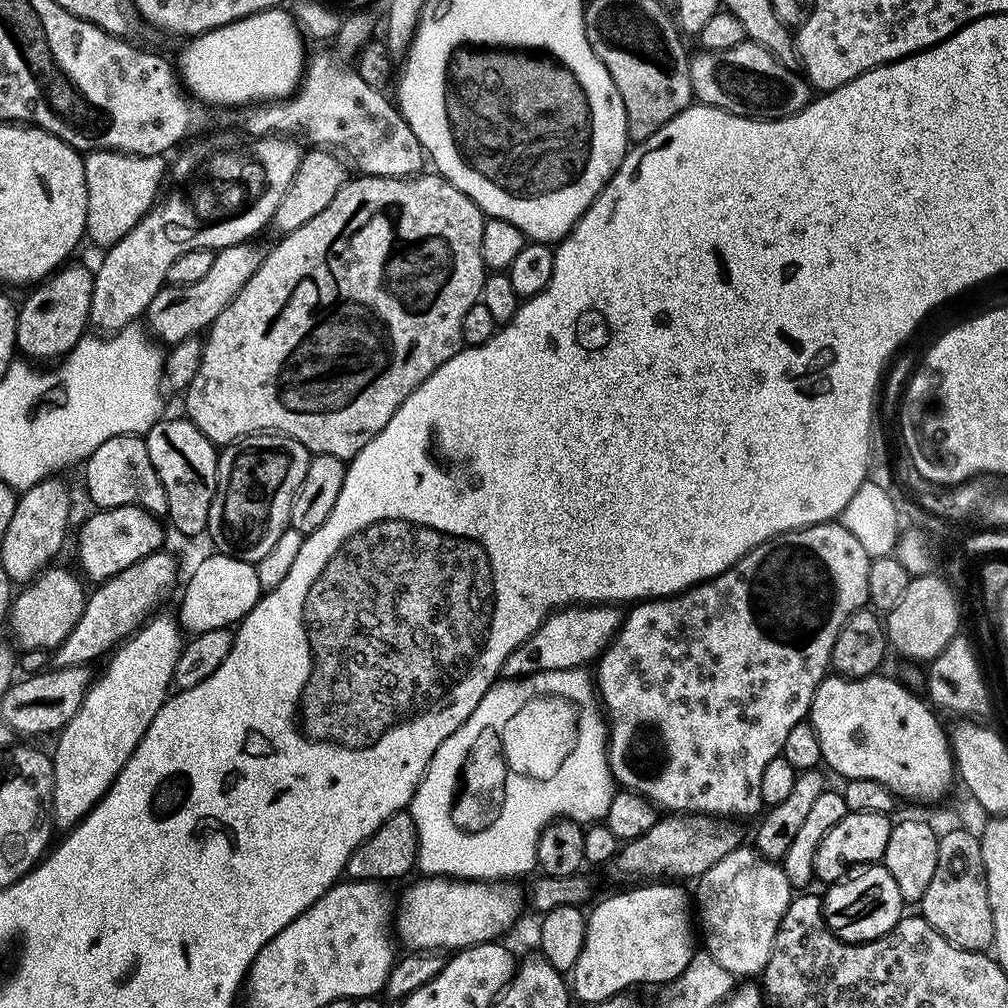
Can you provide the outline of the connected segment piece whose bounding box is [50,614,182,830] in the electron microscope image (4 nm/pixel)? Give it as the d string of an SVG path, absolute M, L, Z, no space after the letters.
M156 614L151 617L143 626L136 631L136 635L128 637L123 644L119 645L107 657L106 663L108 665L104 668L104 673L100 677L93 679L88 685L88 693L86 698L82 702L82 706L78 710L78 714L74 714L74 718L70 718L70 722L65 728L61 728L58 735L55 737L56 740L56 752L51 753L52 757L52 773L54 774L54 782L52 783L52 802L50 805L50 816L54 821L57 829L64 828L63 830L70 830L77 822L84 819L84 816L91 810L97 802L99 802L105 794L110 790L110 786L114 782L114 778L118 778L118 774L122 770L122 766L126 766L126 762L134 754L134 750L138 746L138 742L146 734L146 730L150 726L150 722L154 722L154 714L158 714L158 710L164 704L165 700L170 695L170 685L173 683L176 674L176 663L180 657L180 649L182 647L182 629L175 619L172 620L168 616L160 616Z

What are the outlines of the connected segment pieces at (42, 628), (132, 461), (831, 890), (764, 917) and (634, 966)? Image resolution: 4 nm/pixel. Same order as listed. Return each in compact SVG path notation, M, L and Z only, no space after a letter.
M49 566L36 577L25 583L24 588L15 593L10 613L12 636L21 649L48 648L54 650L62 644L80 618L86 599L86 588L80 585L81 577L75 571L67 572L64 568Z
M115 436L98 450L88 456L84 468L84 484L88 487L88 496L96 503L97 509L117 508L118 506L138 506L147 512L167 513L167 494L155 472L154 463L150 462L147 442L140 436Z
M882 864L869 865L829 885L826 891L822 896L824 921L832 933L848 943L864 943L884 936L906 912L898 884Z
M741 846L714 862L695 884L694 908L697 913L700 911L698 928L704 931L703 947L735 978L759 977L768 965L778 926L794 895L783 867L767 860L755 847Z
M648 882L639 886L632 886L632 889L614 894L602 902L598 903L592 912L589 911L587 915L587 928L586 938L583 940L582 952L578 956L578 962L575 963L574 968L570 973L570 988L573 995L581 1000L584 1006L589 1006L592 1003L602 1003L604 1000L608 1000L617 995L621 995L624 991L628 990L630 984L636 982L644 982L646 984L670 984L682 972L684 972L686 966L689 964L693 953L694 946L692 946L692 928L694 932L694 920L690 918L692 915L692 902L688 893L687 894L678 886L674 885L674 882Z

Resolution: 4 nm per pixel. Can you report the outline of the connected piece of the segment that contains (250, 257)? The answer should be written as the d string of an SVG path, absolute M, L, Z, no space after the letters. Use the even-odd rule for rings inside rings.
M256 242L226 246L217 251L212 257L210 270L206 270L202 278L194 282L181 283L179 286L165 287L152 299L146 313L147 327L168 346L176 345L188 336L203 333L212 327L218 314L222 314L222 310L230 306L230 302L242 290L242 286L246 286L246 282L254 278L258 266L262 266L265 255L265 249L260 249Z

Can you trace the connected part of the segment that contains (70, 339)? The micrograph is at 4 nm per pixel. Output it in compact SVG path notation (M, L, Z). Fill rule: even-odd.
M68 262L59 270L52 273L43 282L37 283L31 289L32 292L24 300L24 305L16 312L16 346L21 353L25 352L27 359L56 360L68 355L78 340L84 336L90 324L92 314L92 299L94 298L94 282L96 281L93 269L84 264L72 264Z

